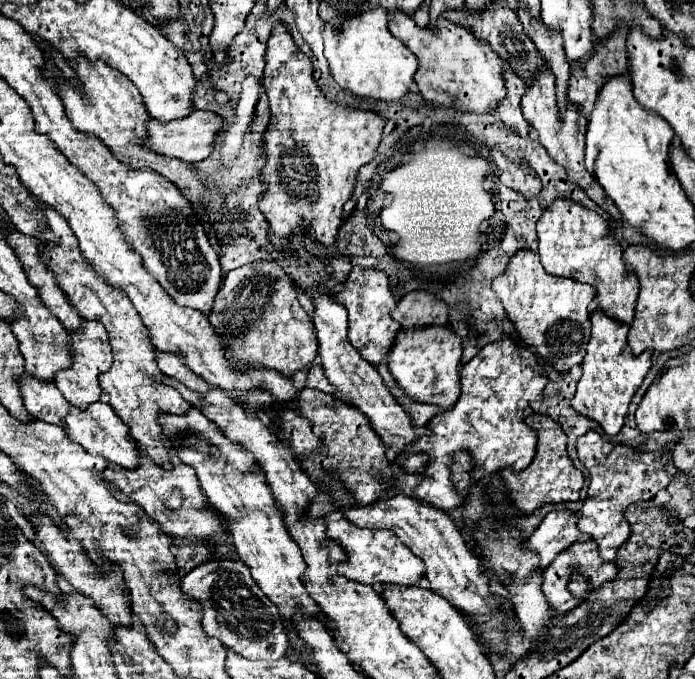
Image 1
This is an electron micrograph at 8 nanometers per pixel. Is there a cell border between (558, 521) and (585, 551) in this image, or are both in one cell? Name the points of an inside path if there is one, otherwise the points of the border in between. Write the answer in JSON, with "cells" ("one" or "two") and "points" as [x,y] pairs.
{"cells":"two","points":[[543,569],[546,569],[558,554],[564,552],[572,544],[587,542],[591,539]]}

